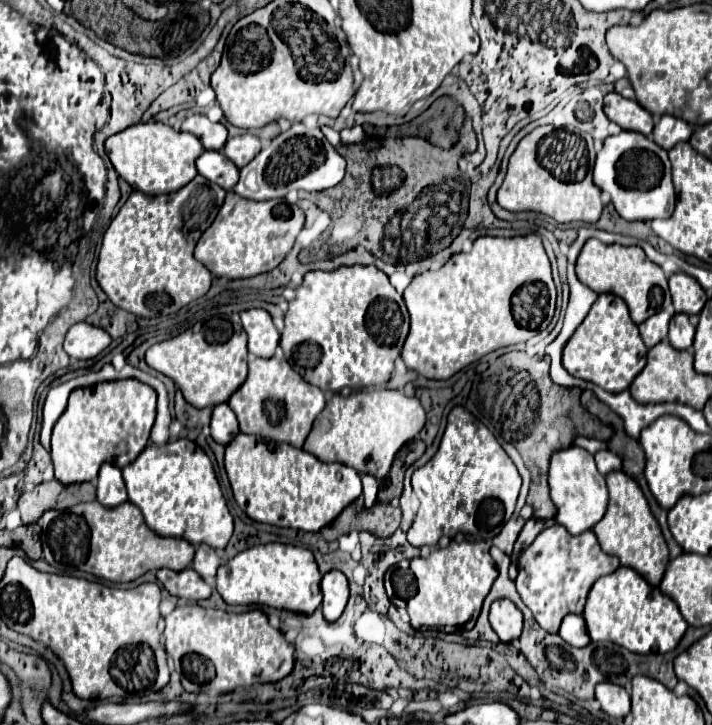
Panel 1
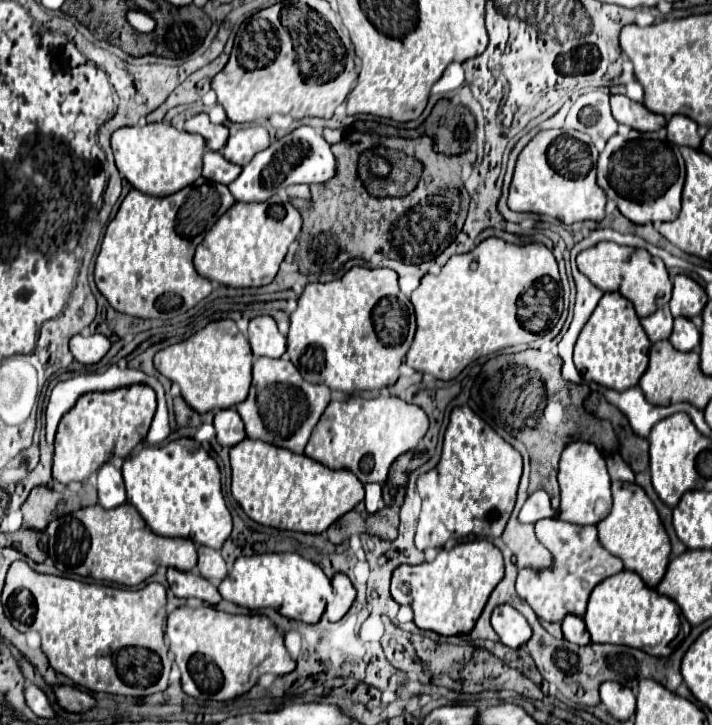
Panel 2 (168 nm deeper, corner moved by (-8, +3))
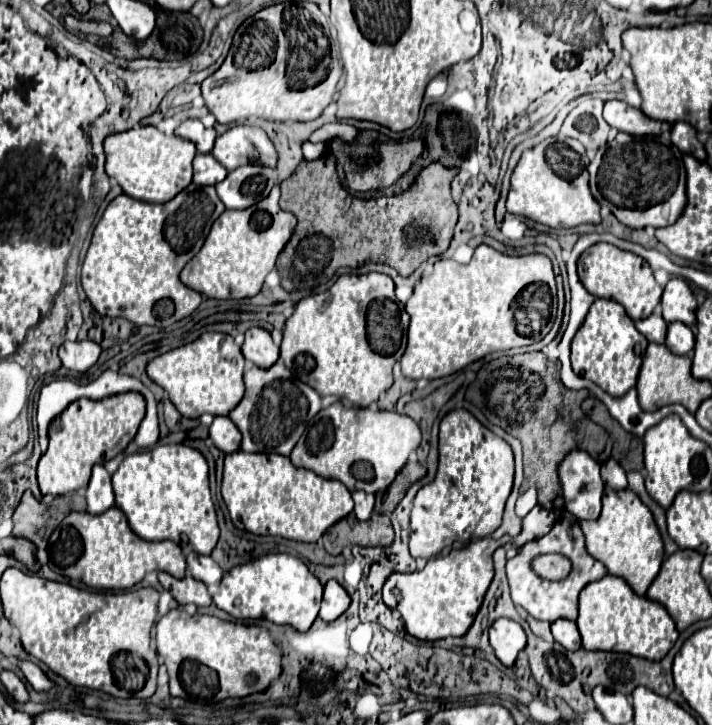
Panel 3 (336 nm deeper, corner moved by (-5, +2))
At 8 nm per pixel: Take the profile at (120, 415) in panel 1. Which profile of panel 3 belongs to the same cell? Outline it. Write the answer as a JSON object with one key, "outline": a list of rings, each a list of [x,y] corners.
{"outline":[[[136,391],[112,395],[100,401],[78,399],[50,423],[50,445],[38,463],[38,485],[42,495],[64,495],[86,487],[96,463],[114,459],[136,437],[146,413],[146,399]]]}

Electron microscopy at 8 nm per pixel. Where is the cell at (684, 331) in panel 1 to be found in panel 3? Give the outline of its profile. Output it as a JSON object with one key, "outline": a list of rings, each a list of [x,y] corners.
{"outline":[[[670,323],[668,325],[668,337],[666,337],[666,347],[674,355],[686,355],[694,347],[694,333],[688,325],[684,323]]]}

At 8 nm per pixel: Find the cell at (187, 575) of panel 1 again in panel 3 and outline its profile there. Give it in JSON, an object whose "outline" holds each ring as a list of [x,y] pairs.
{"outline":[[[158,573],[158,579],[160,579],[162,587],[168,589],[180,605],[194,603],[194,605],[198,605],[198,607],[206,607],[206,605],[212,603],[212,597],[208,595],[206,585],[202,585],[202,581],[198,581],[198,579],[194,579],[194,577],[174,579],[174,577],[168,575],[168,573]]]}

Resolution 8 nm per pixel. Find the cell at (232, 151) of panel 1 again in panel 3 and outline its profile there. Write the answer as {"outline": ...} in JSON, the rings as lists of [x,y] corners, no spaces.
{"outline":[[[248,125],[232,127],[224,135],[220,135],[216,139],[212,155],[228,171],[234,171],[236,167],[246,163],[276,167],[278,161],[276,149],[268,139],[268,135],[260,127],[248,127]]]}

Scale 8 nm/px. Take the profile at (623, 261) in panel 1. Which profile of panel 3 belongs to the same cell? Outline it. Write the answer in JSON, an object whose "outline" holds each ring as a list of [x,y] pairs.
{"outline":[[[596,243],[588,251],[584,251],[578,259],[578,275],[582,285],[594,297],[618,301],[634,321],[648,317],[662,299],[662,287],[656,283],[650,265],[642,257],[630,251],[622,251],[610,243]]]}

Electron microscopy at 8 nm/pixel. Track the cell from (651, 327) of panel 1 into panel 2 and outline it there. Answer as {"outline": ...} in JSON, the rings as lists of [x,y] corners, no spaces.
{"outline":[[[669,306],[657,310],[655,314],[641,318],[641,326],[647,332],[651,342],[659,342],[659,340],[667,340],[671,336],[673,330],[673,316],[669,312]]]}

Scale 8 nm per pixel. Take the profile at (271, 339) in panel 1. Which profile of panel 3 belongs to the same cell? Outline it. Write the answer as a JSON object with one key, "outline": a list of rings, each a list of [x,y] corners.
{"outline":[[[250,327],[246,331],[246,341],[242,345],[242,353],[254,365],[266,369],[278,361],[280,349],[264,327]]]}

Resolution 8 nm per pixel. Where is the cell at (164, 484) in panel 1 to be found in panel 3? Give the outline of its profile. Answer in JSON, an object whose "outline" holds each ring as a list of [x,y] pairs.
{"outline":[[[158,445],[128,455],[112,475],[116,505],[128,517],[132,531],[146,541],[170,539],[186,551],[210,555],[220,539],[212,503],[206,457],[188,445]]]}

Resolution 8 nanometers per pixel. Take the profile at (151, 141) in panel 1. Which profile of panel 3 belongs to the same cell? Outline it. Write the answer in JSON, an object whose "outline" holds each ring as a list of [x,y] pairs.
{"outline":[[[136,125],[104,139],[106,173],[114,177],[126,195],[148,203],[166,203],[192,181],[192,159],[196,145],[178,135],[164,135],[156,127]]]}

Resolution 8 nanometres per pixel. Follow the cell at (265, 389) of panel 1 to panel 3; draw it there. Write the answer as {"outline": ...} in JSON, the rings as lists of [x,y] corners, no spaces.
{"outline":[[[282,359],[268,369],[246,363],[244,383],[244,399],[228,415],[242,431],[242,451],[290,455],[312,417],[322,409],[322,397],[310,385],[290,375]]]}

